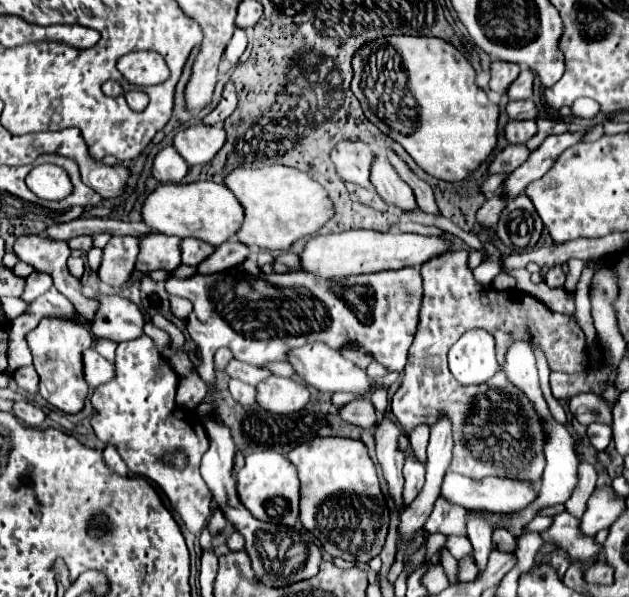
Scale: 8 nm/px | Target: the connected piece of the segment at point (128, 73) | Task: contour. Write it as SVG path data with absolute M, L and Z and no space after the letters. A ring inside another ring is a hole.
M134 51L118 59L118 71L134 85L146 87L162 83L170 77L164 57L156 51Z

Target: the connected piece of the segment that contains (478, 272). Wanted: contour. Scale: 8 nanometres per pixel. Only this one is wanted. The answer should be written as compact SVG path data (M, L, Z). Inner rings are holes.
M488 259L486 263L480 263L472 273L474 273L474 279L476 279L478 285L488 287L488 285L492 283L492 279L500 273L500 269L498 269L498 261Z

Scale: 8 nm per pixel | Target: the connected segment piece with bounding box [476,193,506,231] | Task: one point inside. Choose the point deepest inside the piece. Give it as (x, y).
(487, 216)

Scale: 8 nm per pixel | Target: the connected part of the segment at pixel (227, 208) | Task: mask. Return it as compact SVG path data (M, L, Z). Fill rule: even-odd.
M194 181L194 183L168 183L160 185L142 207L142 217L148 227L164 235L176 235L180 239L194 237L206 241L214 247L232 239L244 221L244 207L234 197L234 193L214 181Z

